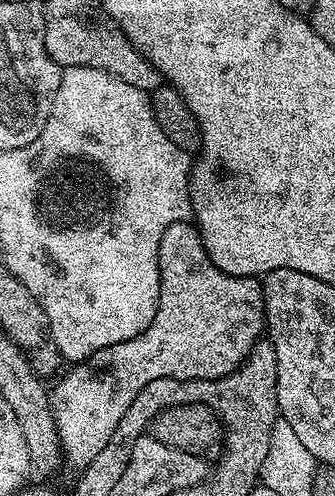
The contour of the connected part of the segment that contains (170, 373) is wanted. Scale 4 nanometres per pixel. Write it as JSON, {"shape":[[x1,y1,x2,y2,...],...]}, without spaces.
{"shape":[[193,221,168,224,168,228,164,228,164,236,160,236,158,271,160,296,152,324,148,324,148,328,140,332,140,336,112,344,108,348,100,348,100,352,96,352,85,362,71,365,70,371,67,369,50,390,50,407,54,413,58,440,62,445,62,456,65,465,70,465,74,472,81,472,85,466,92,464,92,460,96,460,104,444,108,444,112,432,116,432,120,416,128,412,128,404,132,404,132,400,136,400,138,393,147,389,152,380,223,378,246,361,252,348,263,337,266,309,261,281,257,277,225,274,223,270,216,268]]}

